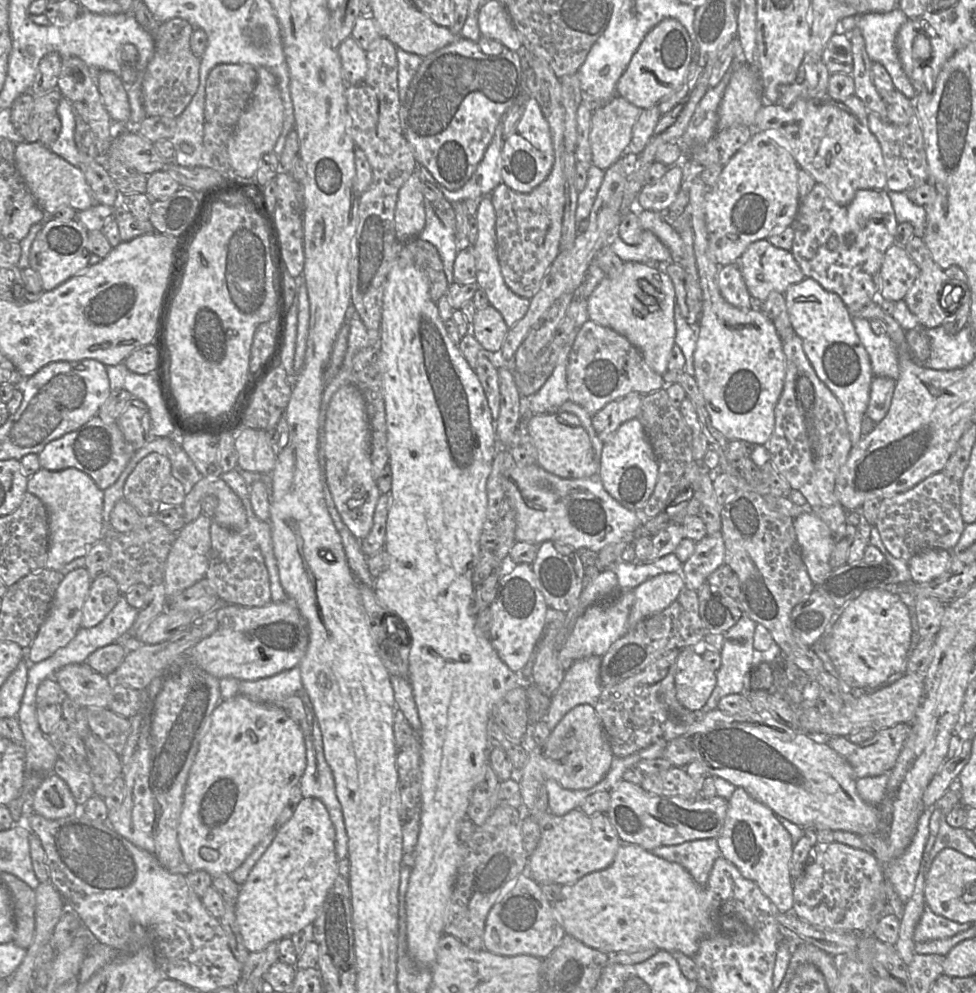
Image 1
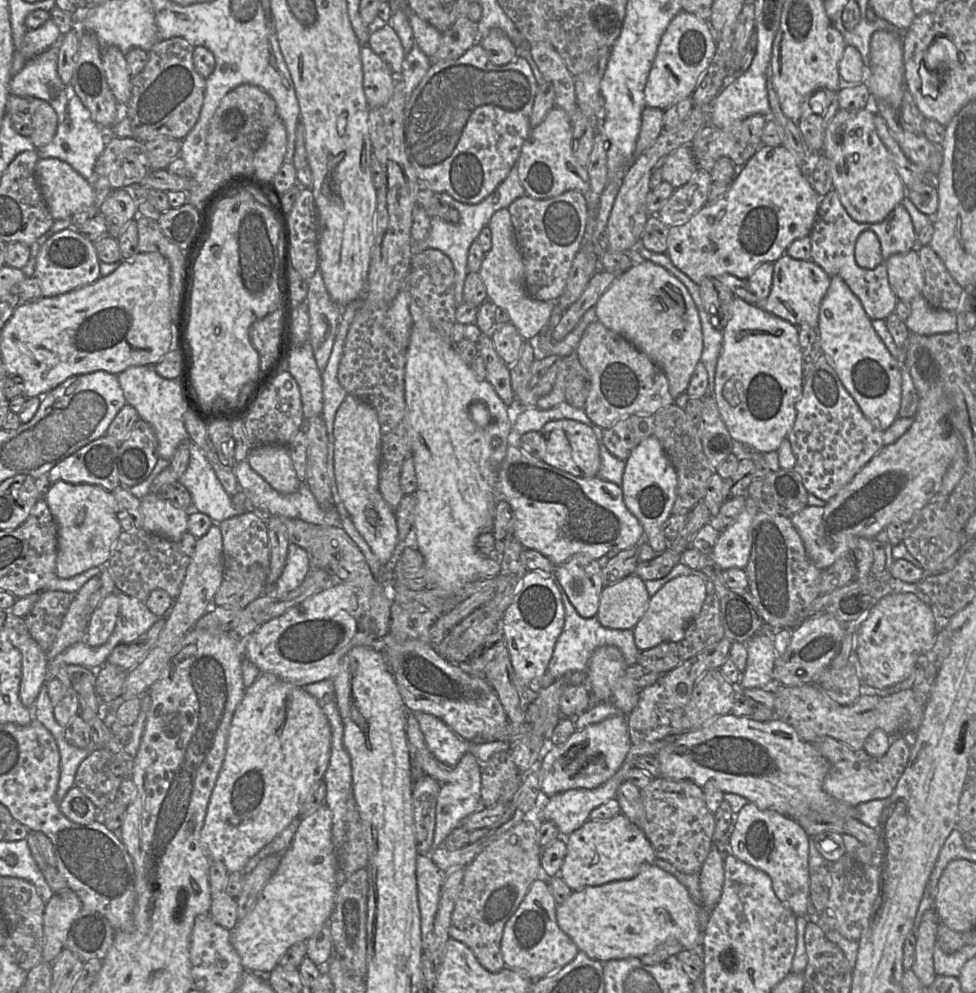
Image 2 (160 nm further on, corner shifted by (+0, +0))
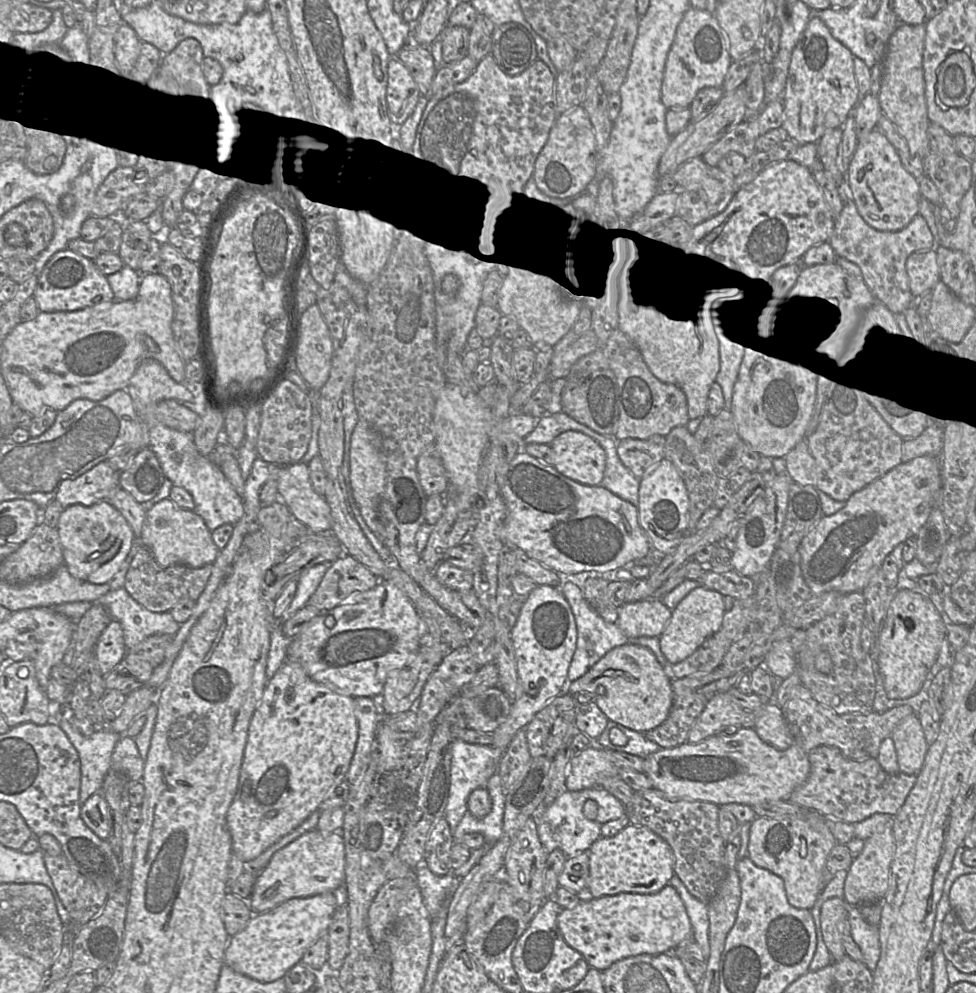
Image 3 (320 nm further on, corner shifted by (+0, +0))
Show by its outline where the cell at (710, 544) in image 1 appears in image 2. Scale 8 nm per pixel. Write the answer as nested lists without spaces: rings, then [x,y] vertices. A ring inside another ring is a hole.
[[[750,497],[745,499],[745,509],[728,528],[720,531],[719,537],[710,554],[712,560],[722,569],[744,569],[748,563],[752,548],[752,523],[759,511],[758,503]]]

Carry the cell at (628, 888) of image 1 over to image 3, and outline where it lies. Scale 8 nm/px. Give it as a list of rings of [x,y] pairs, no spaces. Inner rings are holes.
[[[671,885],[665,886],[656,894],[620,893],[580,900],[572,907],[561,909],[558,927],[567,944],[581,953],[590,967],[599,971],[627,957],[673,952],[684,942],[692,940],[692,925],[685,905]]]

